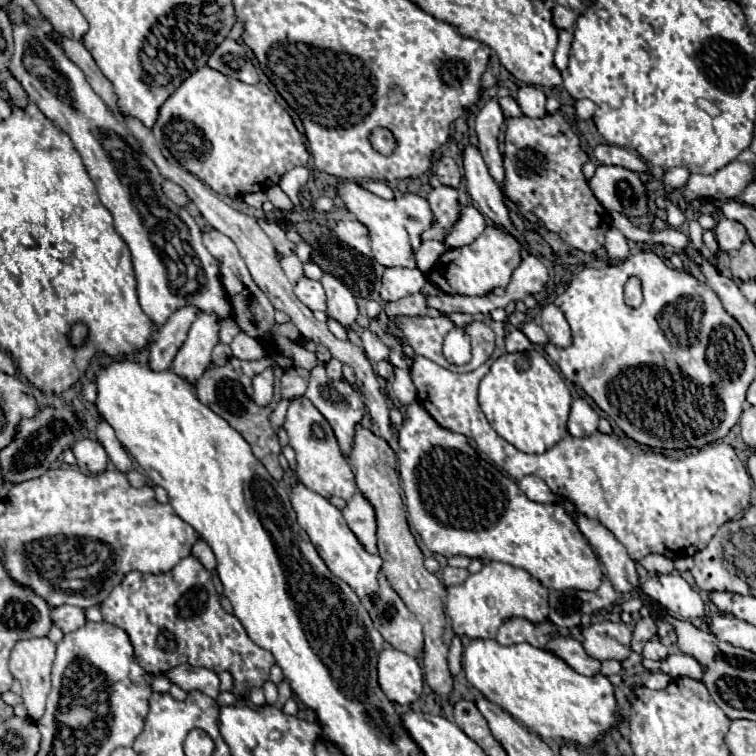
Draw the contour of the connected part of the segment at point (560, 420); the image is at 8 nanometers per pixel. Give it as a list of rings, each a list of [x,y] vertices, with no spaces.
[[[534,348],[522,354],[502,354],[480,382],[478,404],[490,426],[520,452],[542,454],[566,434],[570,390],[564,378]]]

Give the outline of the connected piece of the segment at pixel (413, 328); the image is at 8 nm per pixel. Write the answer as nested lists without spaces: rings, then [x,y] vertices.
[[[444,314],[438,318],[430,316],[394,316],[388,318],[388,328],[408,344],[420,356],[434,356],[434,362],[452,372],[470,372],[484,362],[468,362],[464,366],[454,366],[442,356],[442,340],[454,328],[452,320]]]

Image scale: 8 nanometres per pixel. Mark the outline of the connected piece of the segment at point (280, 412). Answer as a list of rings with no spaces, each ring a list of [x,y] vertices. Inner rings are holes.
[[[280,400],[280,404],[272,410],[272,416],[270,416],[270,424],[272,428],[278,432],[282,428],[282,422],[284,422],[284,414],[286,414],[286,408],[288,408],[288,400]]]

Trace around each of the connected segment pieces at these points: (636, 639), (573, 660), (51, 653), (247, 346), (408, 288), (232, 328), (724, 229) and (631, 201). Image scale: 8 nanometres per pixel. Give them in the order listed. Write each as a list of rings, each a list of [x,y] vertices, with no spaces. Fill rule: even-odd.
[[[644,614],[642,618],[640,618],[640,624],[636,622],[636,628],[634,628],[634,632],[632,632],[632,650],[634,652],[642,652],[642,648],[644,648],[644,644],[650,640],[650,638],[654,638],[656,636],[656,624],[654,624],[654,616],[650,616],[650,614]]]
[[[554,636],[552,640],[548,640],[546,650],[550,650],[552,654],[556,654],[558,658],[562,658],[570,668],[574,668],[578,674],[584,676],[594,676],[600,670],[600,662],[592,660],[582,644],[570,636]]]
[[[46,636],[18,640],[10,654],[10,672],[22,684],[22,698],[32,720],[44,714],[50,692],[50,668],[56,656],[56,644]]]
[[[240,332],[240,334],[232,340],[230,348],[232,348],[232,354],[234,354],[236,358],[240,358],[240,360],[260,360],[260,358],[266,356],[264,346],[262,346],[258,340],[246,336],[244,332]]]
[[[386,268],[382,276],[380,296],[384,302],[400,300],[424,288],[426,276],[418,268]]]
[[[222,320],[220,322],[220,334],[218,334],[218,340],[222,344],[230,344],[230,340],[240,332],[240,328],[234,324],[234,320]]]
[[[720,220],[714,228],[716,232],[716,240],[720,244],[720,250],[724,252],[734,252],[742,246],[742,242],[746,240],[746,228],[740,224],[740,222],[734,222],[734,220]]]
[[[602,164],[596,168],[588,184],[608,212],[620,212],[628,218],[646,214],[648,198],[644,184],[632,170]]]

